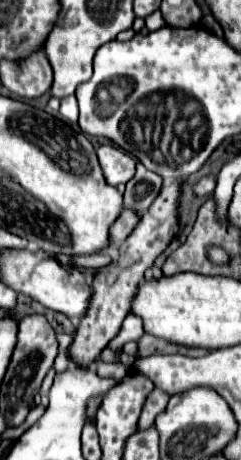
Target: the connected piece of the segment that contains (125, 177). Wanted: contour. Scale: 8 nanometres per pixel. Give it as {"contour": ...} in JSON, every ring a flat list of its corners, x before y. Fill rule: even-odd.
{"contour":[[103,144,97,148,97,156,99,156,99,164,105,172,105,178,111,186,125,184,133,178,137,160,133,156,129,156,125,150,111,146,111,144]]}

